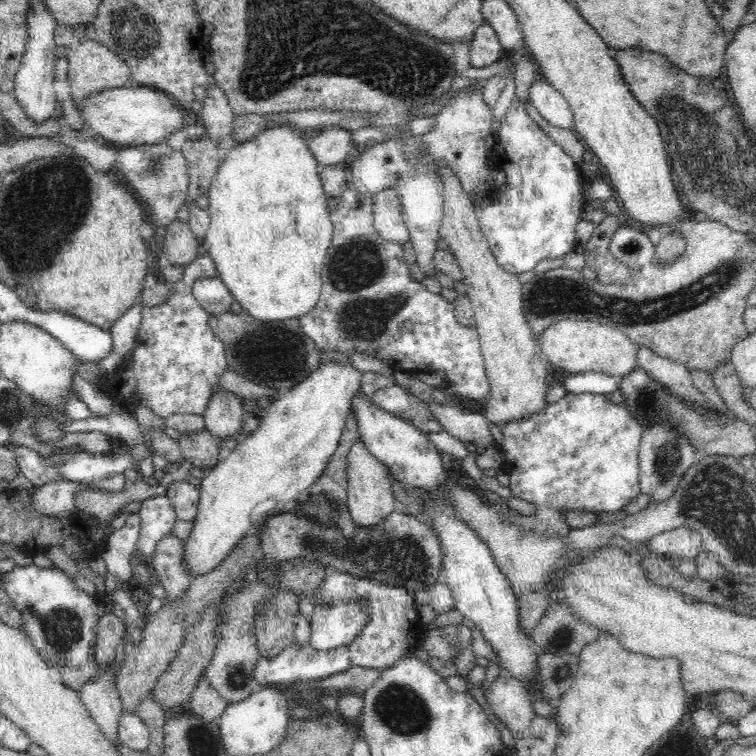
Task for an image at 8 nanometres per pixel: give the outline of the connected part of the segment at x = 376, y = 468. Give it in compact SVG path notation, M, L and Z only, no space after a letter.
M362 439L352 446L347 457L347 506L353 522L359 526L373 526L374 523L398 510L395 491L388 479L386 466L380 463L370 452Z

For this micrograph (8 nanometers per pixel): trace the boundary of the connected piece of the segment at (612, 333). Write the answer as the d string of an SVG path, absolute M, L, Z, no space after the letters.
M564 319L544 329L539 342L539 354L549 367L566 372L601 372L608 376L626 376L637 366L640 346L621 330L604 323L584 319Z

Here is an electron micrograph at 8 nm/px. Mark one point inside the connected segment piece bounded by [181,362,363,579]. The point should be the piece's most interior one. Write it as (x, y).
(300, 432)

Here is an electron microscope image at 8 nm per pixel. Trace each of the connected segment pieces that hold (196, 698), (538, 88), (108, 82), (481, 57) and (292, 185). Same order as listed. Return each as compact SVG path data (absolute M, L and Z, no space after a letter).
M202 675L191 692L187 709L206 722L218 722L228 705L228 701L225 701L220 693L208 684L206 675Z
M539 74L530 84L529 100L546 122L576 134L572 109L569 108L564 96L554 89L543 75Z
M85 38L80 40L77 48L71 50L66 58L69 62L67 80L71 86L71 96L75 102L81 102L88 94L100 92L108 87L128 87L131 79L131 68L120 58L115 51L108 50L107 46L98 43L96 40Z
M484 20L469 44L471 66L484 68L499 62L507 54L499 42L494 28Z
M282 123L274 125L270 128L264 128L257 134L250 135L248 139L242 140L242 144L238 144L234 150L228 150L225 158L221 160L220 166L212 179L212 184L208 192L209 205L208 214L211 220L206 237L202 243L207 248L207 253L211 254L212 260L215 262L217 276L222 279L226 288L234 296L236 302L239 302L246 312L256 320L262 322L278 322L278 320L288 320L288 318L300 318L302 314L312 310L316 306L316 302L321 294L323 280L321 273L327 255L327 250L331 245L334 229L331 221L331 214L326 205L327 195L324 194L323 186L319 177L320 164L315 159L315 155L311 153L308 143L304 141L302 129L295 126L294 123Z

